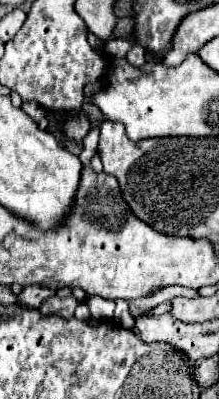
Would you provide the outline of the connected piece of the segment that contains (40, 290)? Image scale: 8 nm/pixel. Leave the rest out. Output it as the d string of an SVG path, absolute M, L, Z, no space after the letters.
M27 285L23 287L23 293L17 297L17 303L29 309L39 309L41 303L53 295L55 295L55 289L41 287L41 285Z

